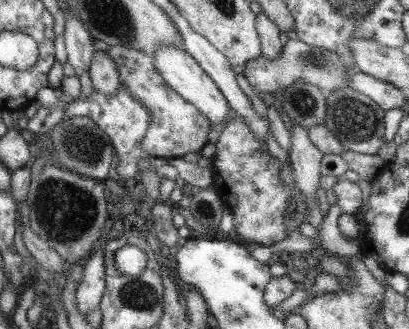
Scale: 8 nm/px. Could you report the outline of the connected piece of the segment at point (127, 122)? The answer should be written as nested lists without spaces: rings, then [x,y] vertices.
[[[120,85],[114,94],[100,94],[92,90],[88,96],[76,98],[65,108],[63,114],[63,118],[71,116],[90,117],[109,136],[115,156],[118,158],[112,168],[112,174],[113,177],[116,176],[116,180],[124,183],[138,175],[136,163],[140,159],[148,160],[149,157],[149,154],[141,149],[139,142],[150,126],[151,116],[149,110],[138,99],[132,98],[126,92],[126,88],[122,89]]]

